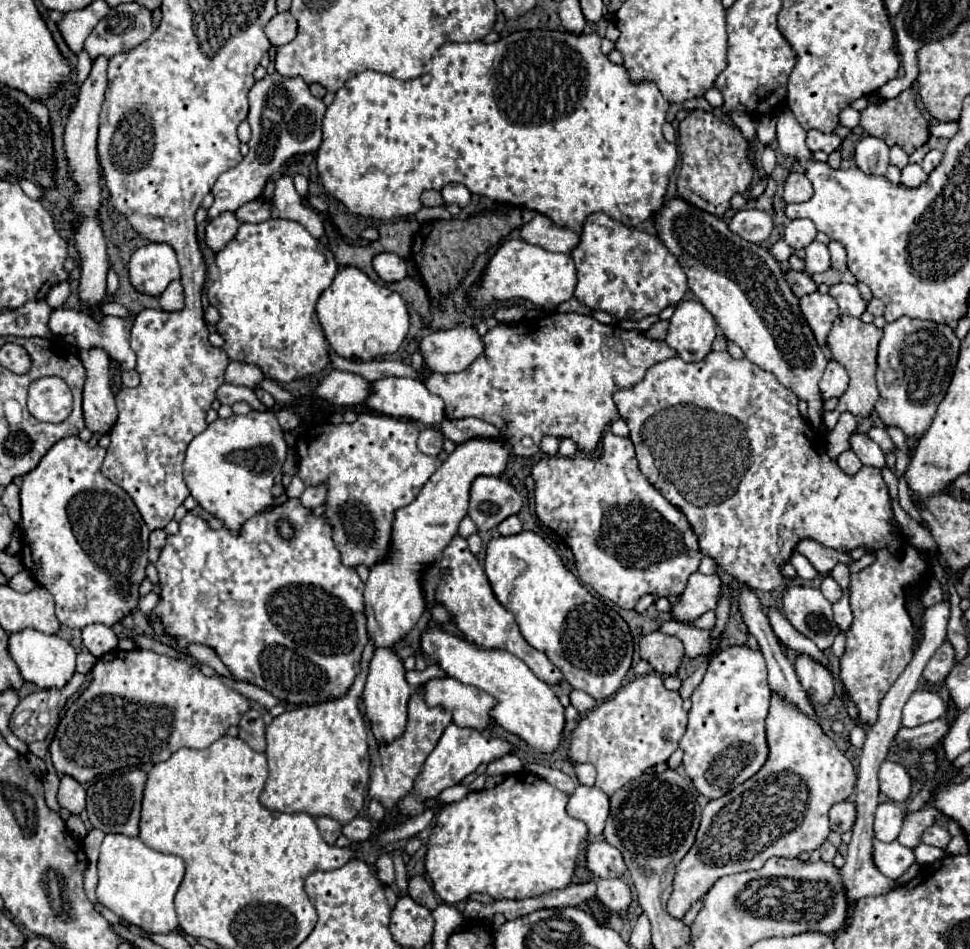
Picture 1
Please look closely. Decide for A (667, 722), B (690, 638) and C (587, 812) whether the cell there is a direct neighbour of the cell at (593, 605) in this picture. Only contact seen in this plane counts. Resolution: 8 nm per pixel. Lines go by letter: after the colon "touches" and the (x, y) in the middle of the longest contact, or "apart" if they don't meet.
A: touches (611, 695)
B: apart
C: apart

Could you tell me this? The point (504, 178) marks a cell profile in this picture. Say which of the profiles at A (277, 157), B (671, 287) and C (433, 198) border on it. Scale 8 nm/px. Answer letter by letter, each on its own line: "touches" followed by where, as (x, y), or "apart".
A: touches (322, 131)
B: touches (609, 216)
C: touches (422, 192)

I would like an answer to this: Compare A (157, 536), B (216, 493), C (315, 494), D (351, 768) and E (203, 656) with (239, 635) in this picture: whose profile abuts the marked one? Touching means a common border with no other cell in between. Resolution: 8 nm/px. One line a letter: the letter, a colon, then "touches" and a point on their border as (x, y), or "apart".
A: touches (160, 550)
B: touches (247, 521)
C: touches (304, 506)
D: touches (350, 686)
E: touches (216, 655)

